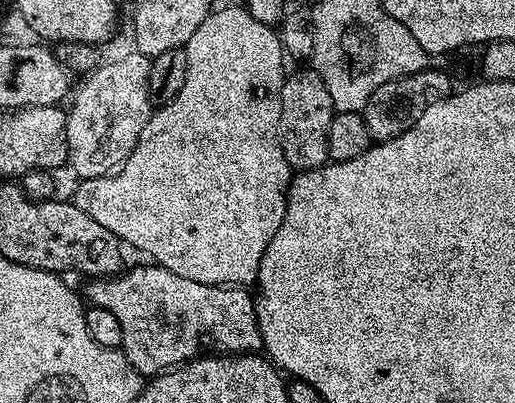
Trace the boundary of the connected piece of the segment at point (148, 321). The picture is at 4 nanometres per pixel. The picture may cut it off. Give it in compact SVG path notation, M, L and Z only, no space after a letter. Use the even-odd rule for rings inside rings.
M143 264L147 265L128 268L113 277L88 280L85 297L91 305L113 311L121 323L122 351L144 379L157 377L206 353L255 355L262 350L255 298L246 288L219 285L208 289L160 265Z

